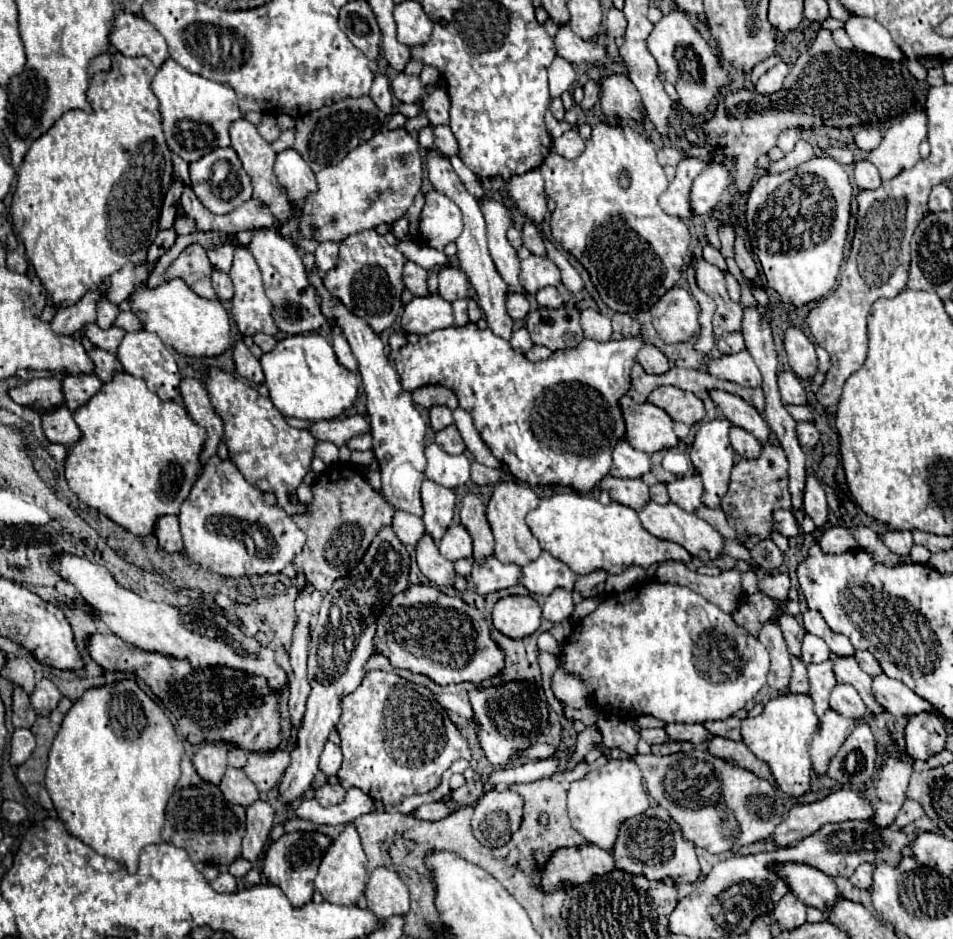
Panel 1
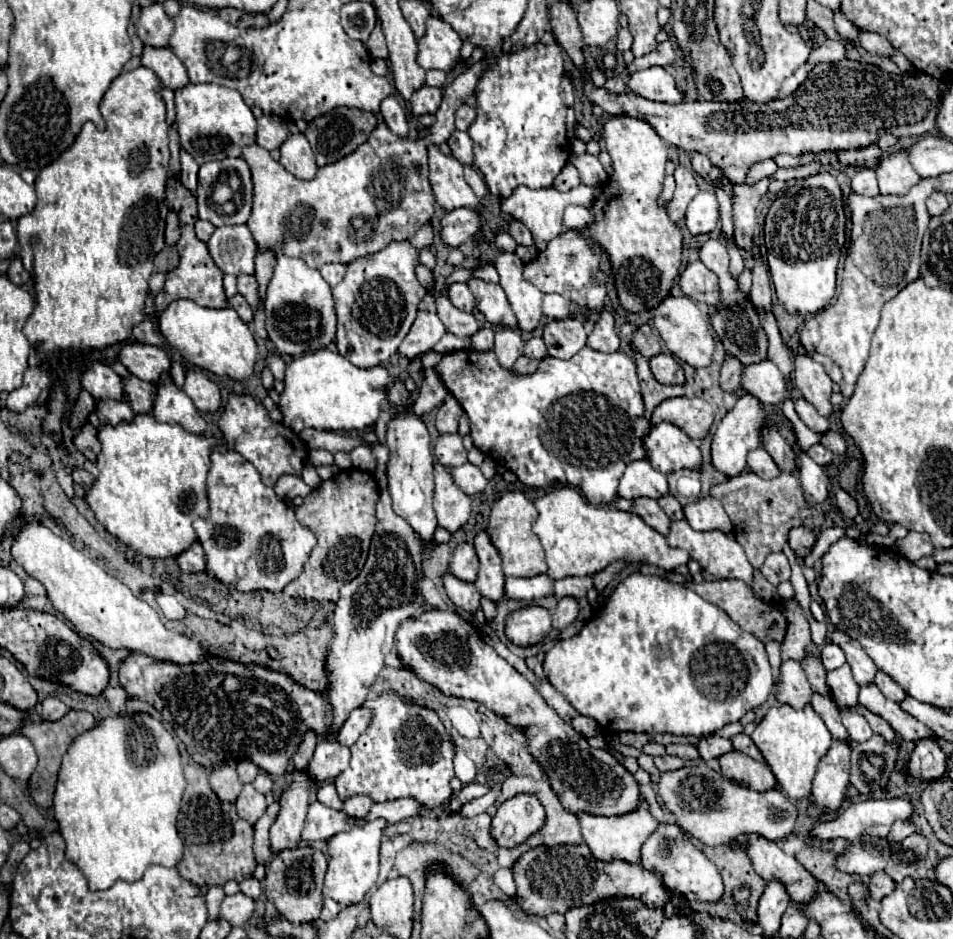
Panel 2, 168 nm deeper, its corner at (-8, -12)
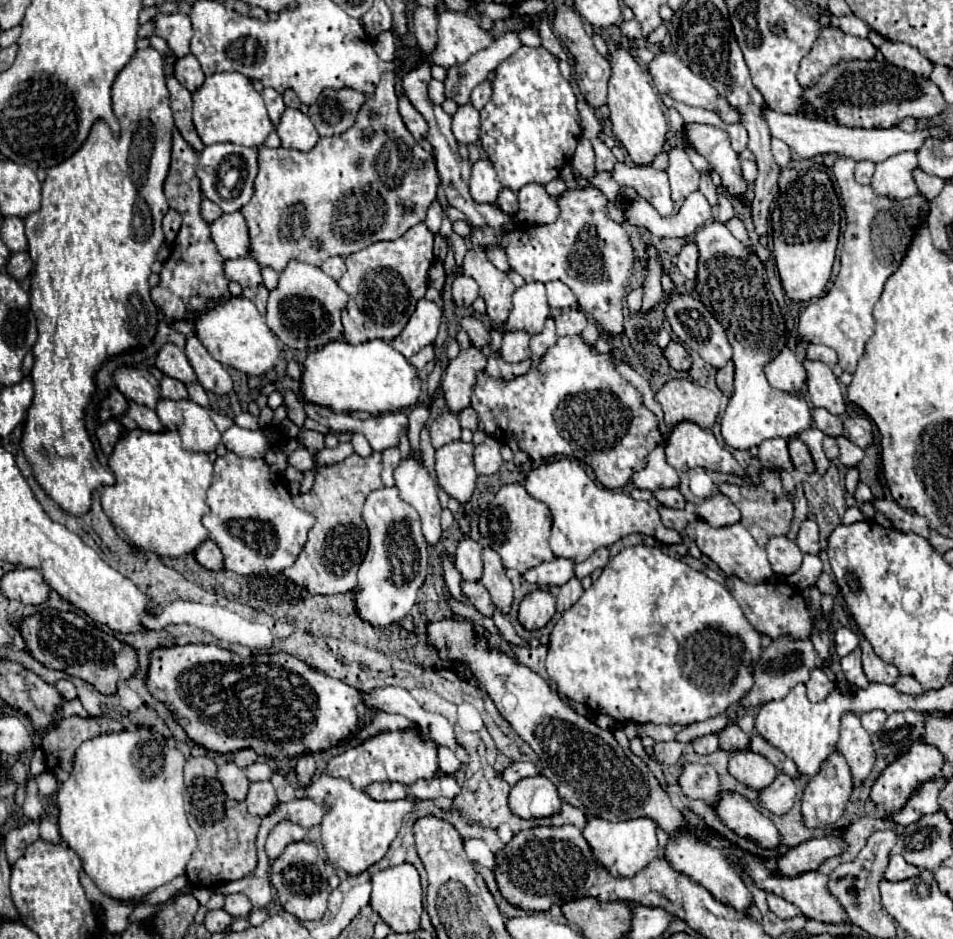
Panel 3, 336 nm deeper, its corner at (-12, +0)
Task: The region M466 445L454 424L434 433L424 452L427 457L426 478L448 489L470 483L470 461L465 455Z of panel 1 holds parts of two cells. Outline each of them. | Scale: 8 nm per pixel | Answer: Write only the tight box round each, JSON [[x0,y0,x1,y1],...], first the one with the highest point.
[[433,424,466,455],[424,440,470,490]]

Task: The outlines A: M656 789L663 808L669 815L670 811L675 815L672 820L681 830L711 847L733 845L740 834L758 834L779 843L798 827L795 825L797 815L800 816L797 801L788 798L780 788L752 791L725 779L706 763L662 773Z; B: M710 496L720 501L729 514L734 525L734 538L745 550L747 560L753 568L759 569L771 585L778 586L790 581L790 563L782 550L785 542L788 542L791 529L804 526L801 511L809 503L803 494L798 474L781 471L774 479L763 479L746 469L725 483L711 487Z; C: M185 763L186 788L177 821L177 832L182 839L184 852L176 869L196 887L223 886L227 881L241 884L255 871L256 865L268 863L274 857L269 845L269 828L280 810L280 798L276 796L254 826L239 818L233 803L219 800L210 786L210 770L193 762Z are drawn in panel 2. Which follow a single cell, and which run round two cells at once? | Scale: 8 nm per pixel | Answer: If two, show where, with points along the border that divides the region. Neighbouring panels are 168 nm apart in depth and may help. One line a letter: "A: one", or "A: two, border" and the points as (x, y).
A: one
B: two, border (781, 552), (771, 552), (759, 568)
C: two, border (253, 826), (253, 854), (258, 862)

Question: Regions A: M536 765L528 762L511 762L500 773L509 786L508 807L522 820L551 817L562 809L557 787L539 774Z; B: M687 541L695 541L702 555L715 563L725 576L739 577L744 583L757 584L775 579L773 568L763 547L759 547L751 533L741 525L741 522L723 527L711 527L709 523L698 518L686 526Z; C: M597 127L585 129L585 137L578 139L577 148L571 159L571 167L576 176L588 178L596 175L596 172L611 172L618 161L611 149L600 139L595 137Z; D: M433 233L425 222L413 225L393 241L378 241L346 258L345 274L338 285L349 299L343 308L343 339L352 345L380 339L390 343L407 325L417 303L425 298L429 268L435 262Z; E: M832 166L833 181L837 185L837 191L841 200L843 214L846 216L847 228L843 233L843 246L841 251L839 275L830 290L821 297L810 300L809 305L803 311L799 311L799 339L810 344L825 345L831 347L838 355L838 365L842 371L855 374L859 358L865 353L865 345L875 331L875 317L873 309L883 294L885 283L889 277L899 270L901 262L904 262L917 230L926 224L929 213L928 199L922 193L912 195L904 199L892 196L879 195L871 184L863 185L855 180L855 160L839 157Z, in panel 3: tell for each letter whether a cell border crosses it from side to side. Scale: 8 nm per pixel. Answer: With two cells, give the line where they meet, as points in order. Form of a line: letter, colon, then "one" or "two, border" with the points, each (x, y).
A: two, border (538, 774), (521, 778), (509, 787)
B: one
C: two, border (589, 139), (593, 151), (593, 168), (596, 171)
D: one
E: one

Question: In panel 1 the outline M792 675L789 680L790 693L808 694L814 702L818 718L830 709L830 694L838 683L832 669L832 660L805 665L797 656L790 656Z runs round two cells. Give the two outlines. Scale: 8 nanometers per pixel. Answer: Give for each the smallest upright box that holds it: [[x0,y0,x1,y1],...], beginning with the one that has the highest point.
[[788,656,808,694],[806,660,838,718]]

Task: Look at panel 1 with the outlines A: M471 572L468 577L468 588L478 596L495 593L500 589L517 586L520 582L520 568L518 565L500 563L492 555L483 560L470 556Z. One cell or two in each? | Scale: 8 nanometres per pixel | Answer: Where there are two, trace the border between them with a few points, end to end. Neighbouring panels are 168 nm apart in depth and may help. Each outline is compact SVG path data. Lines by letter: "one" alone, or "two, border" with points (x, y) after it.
A: one

